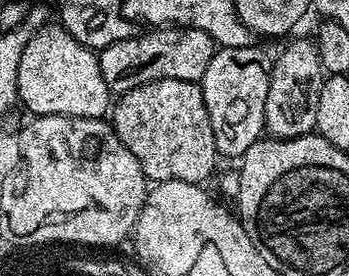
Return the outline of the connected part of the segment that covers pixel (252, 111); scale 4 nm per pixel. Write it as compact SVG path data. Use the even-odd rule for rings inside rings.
M254 43L244 47L215 48L212 63L208 63L208 71L204 71L200 84L212 123L212 135L223 158L242 158L248 147L263 136L271 68L271 58L266 58Z

